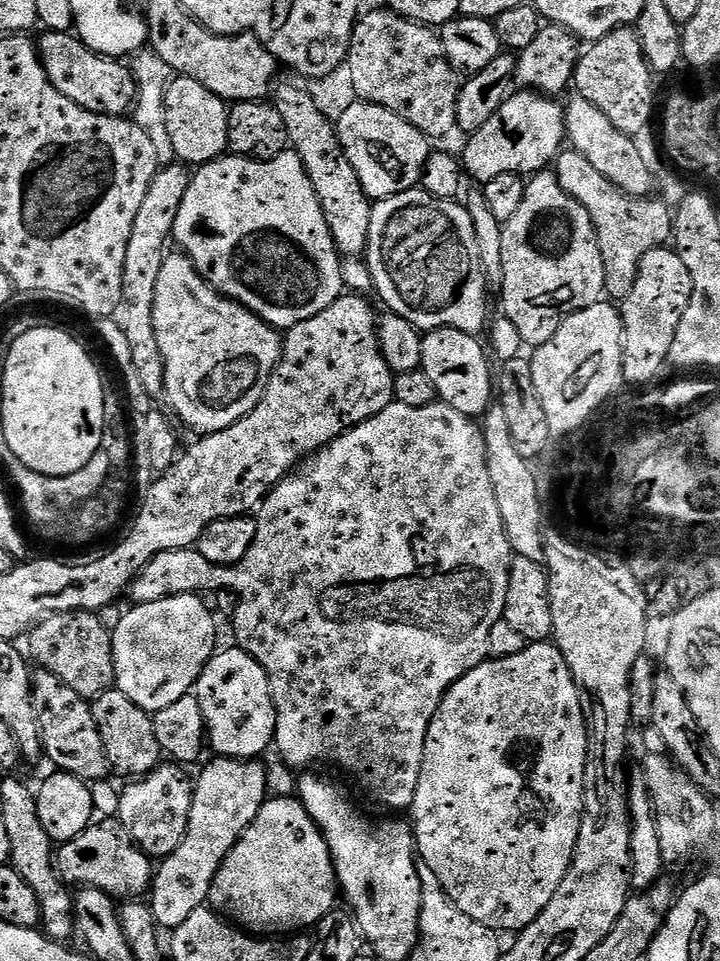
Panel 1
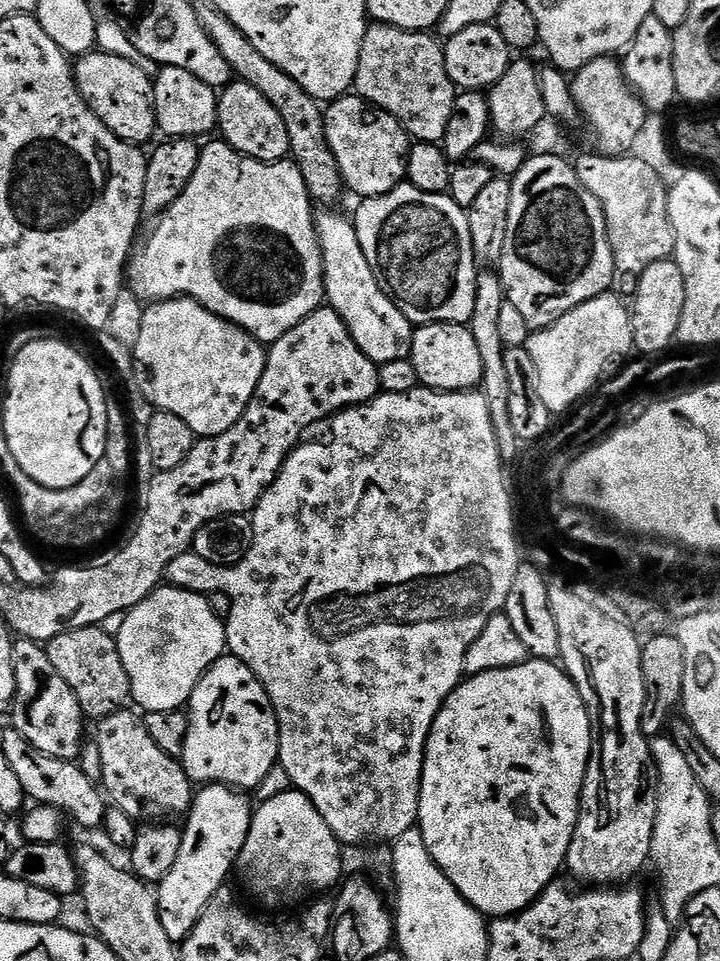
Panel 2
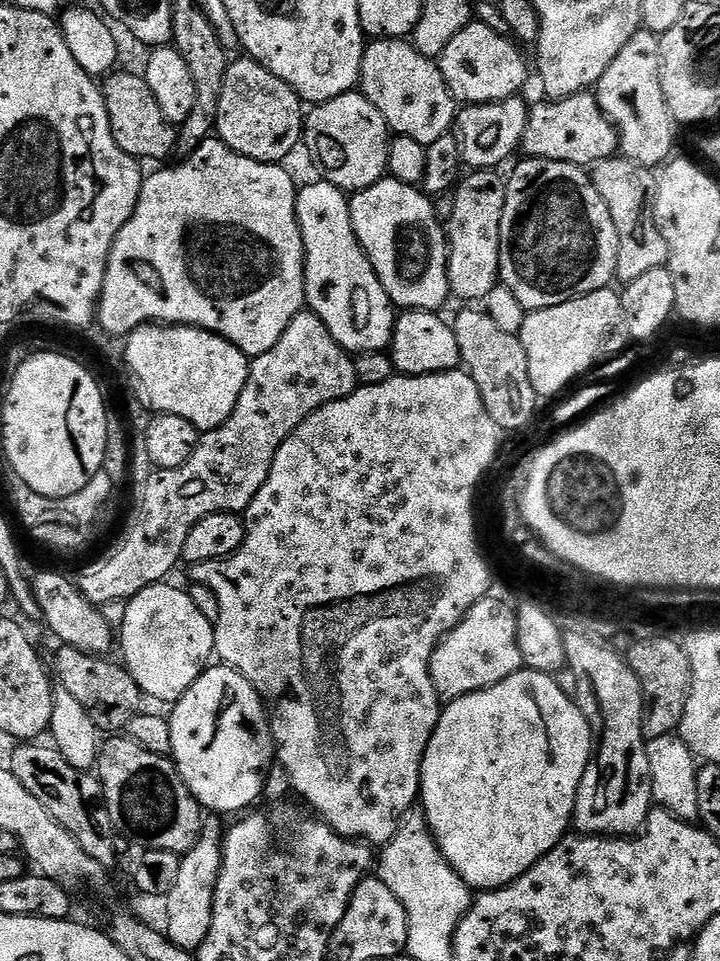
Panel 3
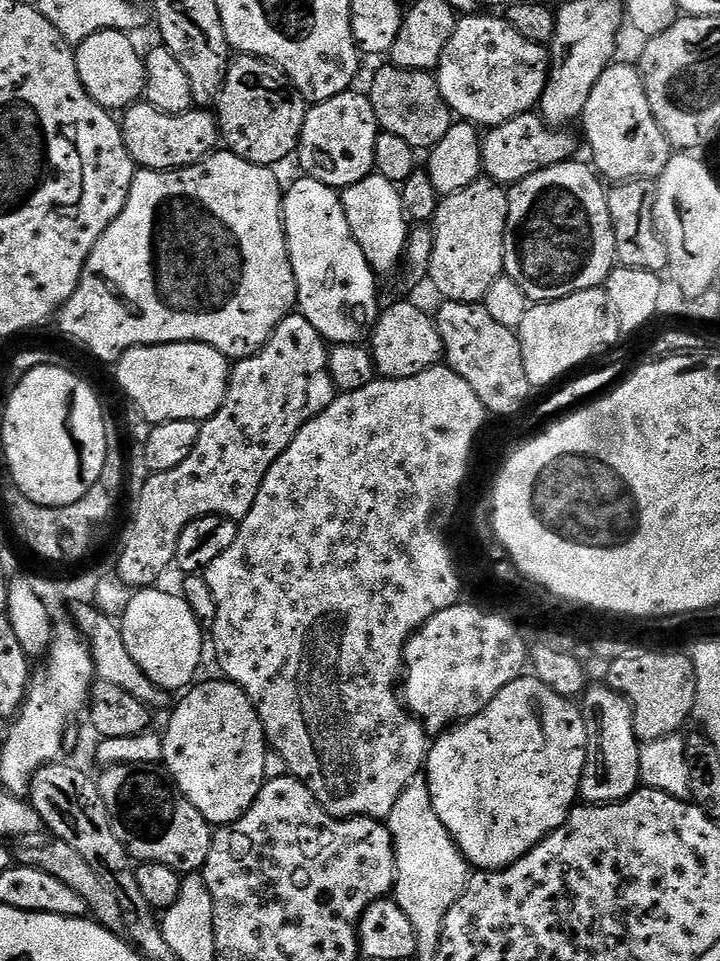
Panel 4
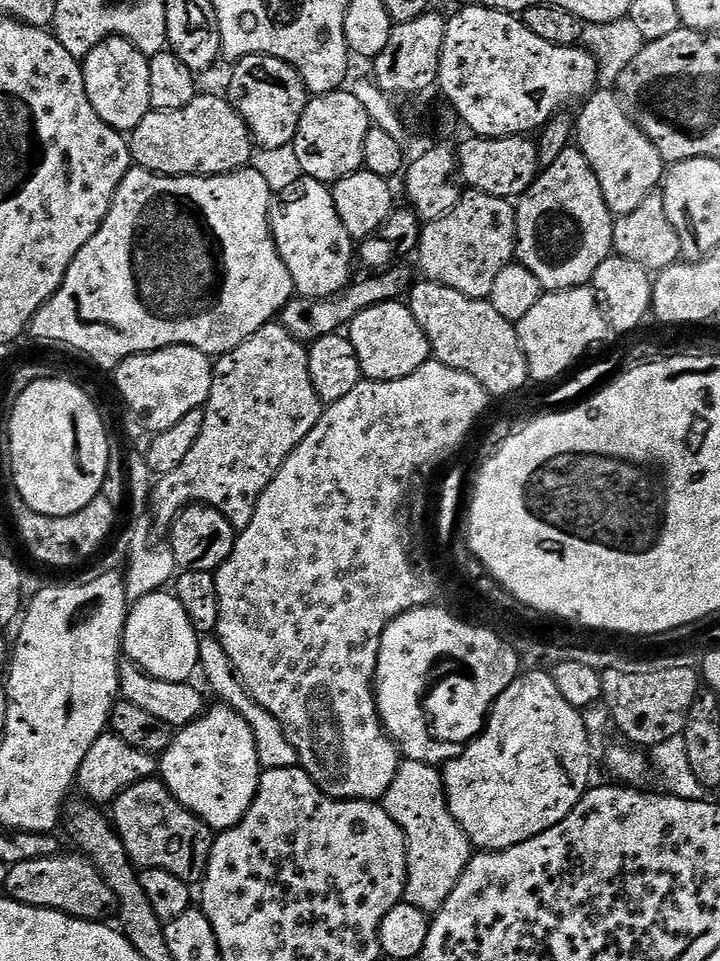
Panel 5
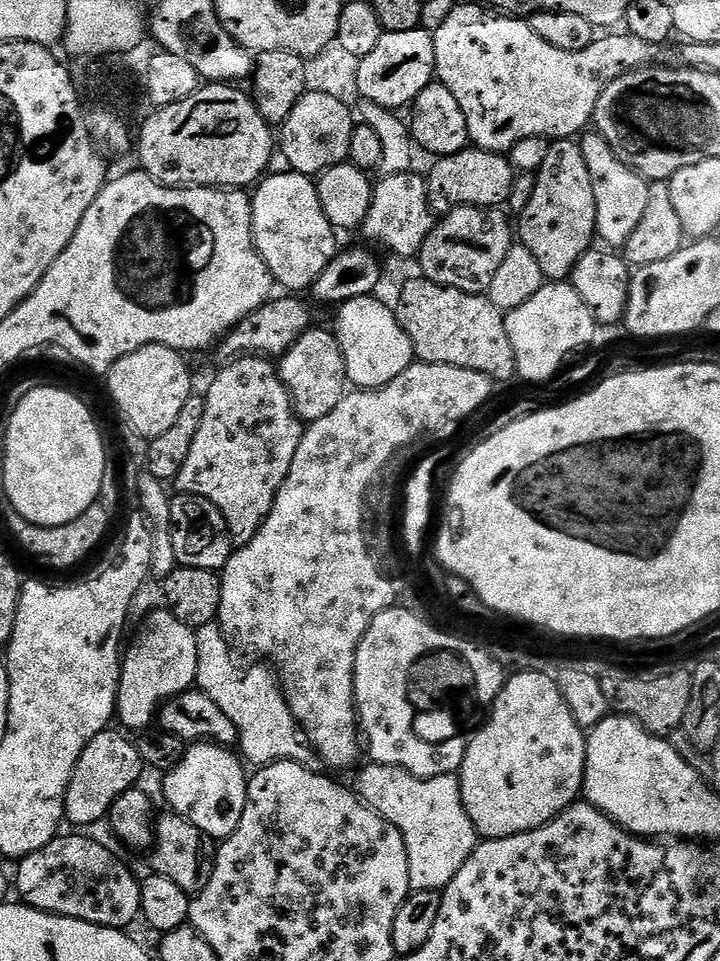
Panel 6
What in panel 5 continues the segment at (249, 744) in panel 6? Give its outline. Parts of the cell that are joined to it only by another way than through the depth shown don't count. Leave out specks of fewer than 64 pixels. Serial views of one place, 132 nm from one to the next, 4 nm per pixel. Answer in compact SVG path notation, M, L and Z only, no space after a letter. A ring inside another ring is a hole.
M205 635L200 641L198 672L201 677L204 675L208 679L208 684L219 703L227 704L229 708L242 714L242 718L246 718L246 726L250 726L254 734L254 746L258 750L261 769L297 767L296 751L294 746L290 746L286 734L282 734L282 726L278 726L274 714L262 710L262 706L258 706L258 702L254 702L252 695L245 690L243 682L236 677L236 672L232 669L230 658L226 658L226 650L222 650L220 641L215 635Z

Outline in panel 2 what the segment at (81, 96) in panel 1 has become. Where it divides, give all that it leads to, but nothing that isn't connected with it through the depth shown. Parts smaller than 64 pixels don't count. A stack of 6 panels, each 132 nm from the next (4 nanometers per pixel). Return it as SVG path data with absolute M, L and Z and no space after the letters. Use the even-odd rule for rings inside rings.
M93 50L75 61L74 71L76 85L86 106L90 106L90 110L94 110L94 114L119 140L125 140L127 144L144 146L147 145L146 142L152 135L157 135L154 80L146 70L134 66L134 62L129 62L126 58L118 58L118 54L106 54L99 50Z

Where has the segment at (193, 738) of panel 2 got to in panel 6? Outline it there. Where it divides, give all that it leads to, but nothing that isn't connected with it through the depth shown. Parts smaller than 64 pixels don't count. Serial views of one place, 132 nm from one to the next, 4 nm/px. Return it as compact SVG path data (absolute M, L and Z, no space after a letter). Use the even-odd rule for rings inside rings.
M215 742L193 743L185 751L182 762L163 777L167 807L186 818L205 837L213 836L216 842L223 842L238 830L238 822L242 822L250 779L243 767L241 757L231 747Z

